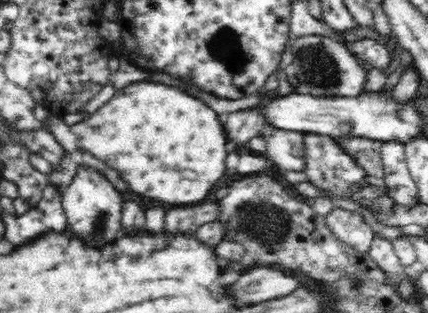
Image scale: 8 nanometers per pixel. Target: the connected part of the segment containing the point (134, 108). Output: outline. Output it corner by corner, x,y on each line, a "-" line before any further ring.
141,80
131,82
117,89
115,96
101,108
95,110
74,125
67,125
62,117
51,115
40,122
37,128
49,132
57,143
61,144
69,154
77,157
77,149
84,148
104,161
111,169
115,169
129,184
131,188
145,196
155,198
165,204
191,204
201,202
215,182
225,174
225,160
227,160
227,132
221,115
217,114
201,98
197,98
177,86
169,86
163,82

